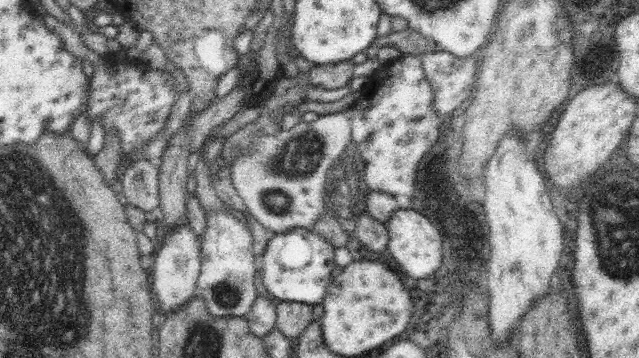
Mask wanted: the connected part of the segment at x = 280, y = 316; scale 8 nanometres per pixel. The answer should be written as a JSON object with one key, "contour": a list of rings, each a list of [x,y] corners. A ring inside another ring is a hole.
{"contour":[[[290,301],[276,304],[276,327],[294,342],[313,321],[312,305]]]}

